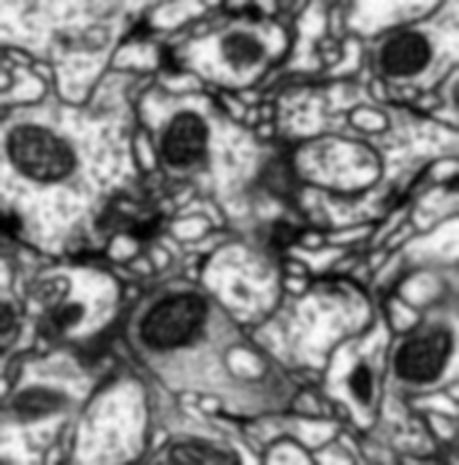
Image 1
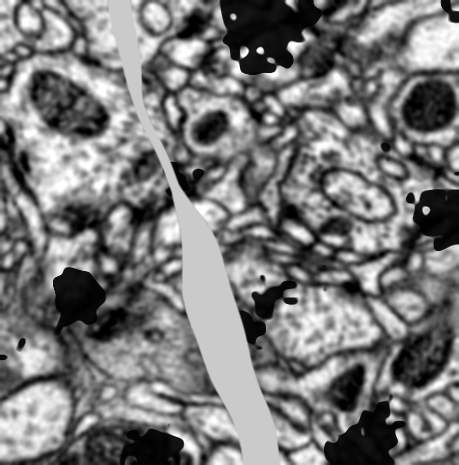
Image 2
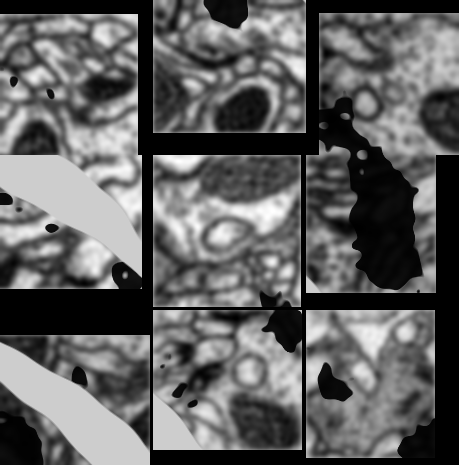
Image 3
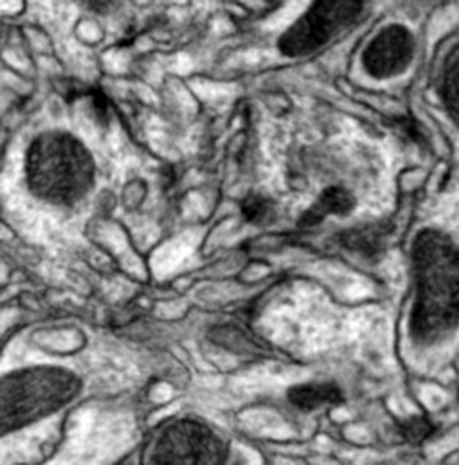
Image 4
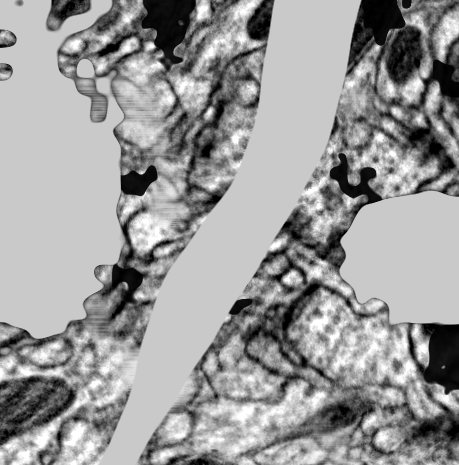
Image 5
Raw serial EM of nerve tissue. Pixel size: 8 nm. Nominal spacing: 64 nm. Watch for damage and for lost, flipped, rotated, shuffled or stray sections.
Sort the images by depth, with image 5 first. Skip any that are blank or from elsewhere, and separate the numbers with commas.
5, 4, 3, 2, 1

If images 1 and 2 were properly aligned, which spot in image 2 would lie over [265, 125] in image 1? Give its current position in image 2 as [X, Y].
[293, 138]

